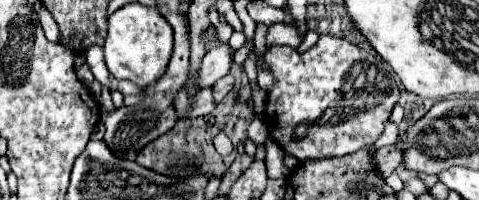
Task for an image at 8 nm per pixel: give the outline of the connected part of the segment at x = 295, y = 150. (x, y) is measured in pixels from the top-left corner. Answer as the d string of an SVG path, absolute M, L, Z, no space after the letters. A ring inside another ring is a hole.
M321 35L319 43L311 47L311 51L305 55L297 53L291 47L287 47L287 53L283 53L283 45L273 45L263 59L265 59L265 65L267 61L273 61L271 69L273 69L275 83L267 93L261 119L267 125L269 137L287 155L295 157L299 163L329 159L329 157L343 157L343 155L355 153L357 149L365 149L383 133L385 123L395 103L399 101L399 87L395 83L395 77L387 73L391 71L389 65L379 57L367 53L365 49L359 49L357 45L347 43L345 39Z

